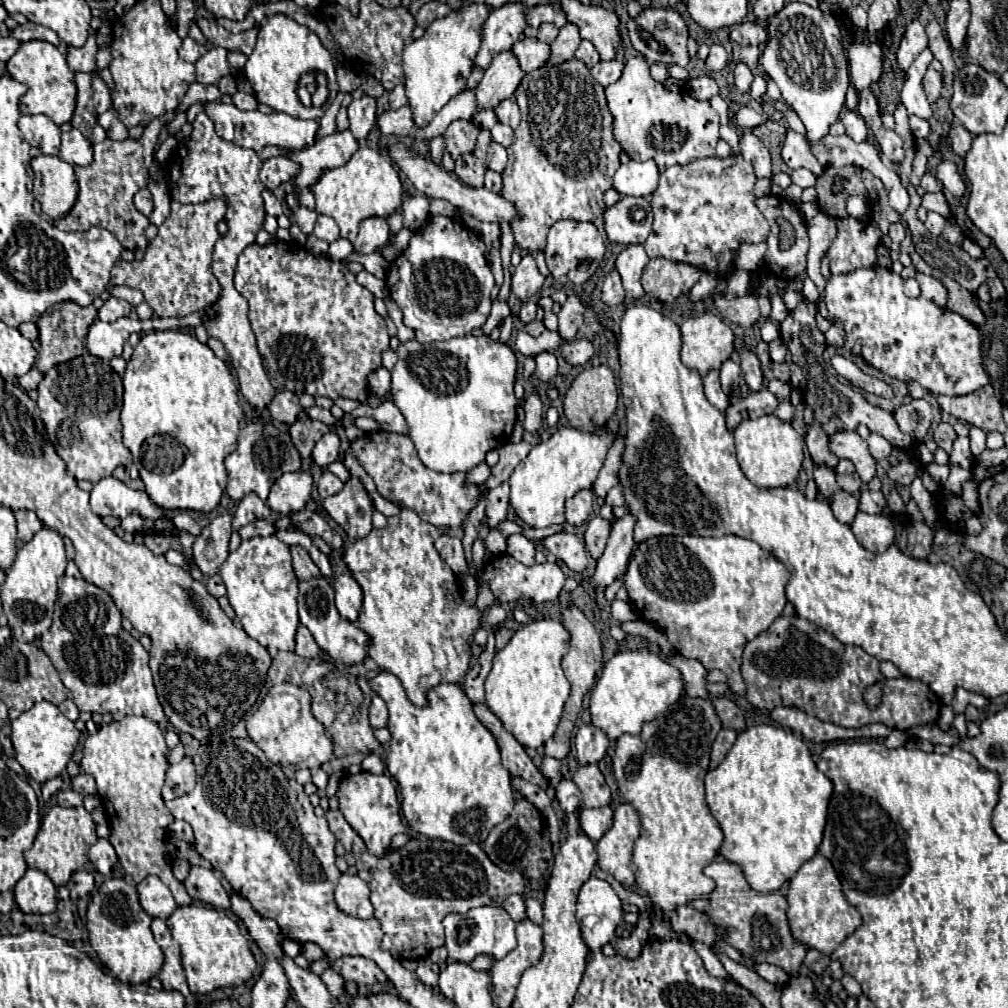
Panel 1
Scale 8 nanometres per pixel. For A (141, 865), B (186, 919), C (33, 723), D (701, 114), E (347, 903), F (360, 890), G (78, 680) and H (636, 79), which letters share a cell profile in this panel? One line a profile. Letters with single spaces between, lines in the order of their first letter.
A
B
C
D H
E F
G

